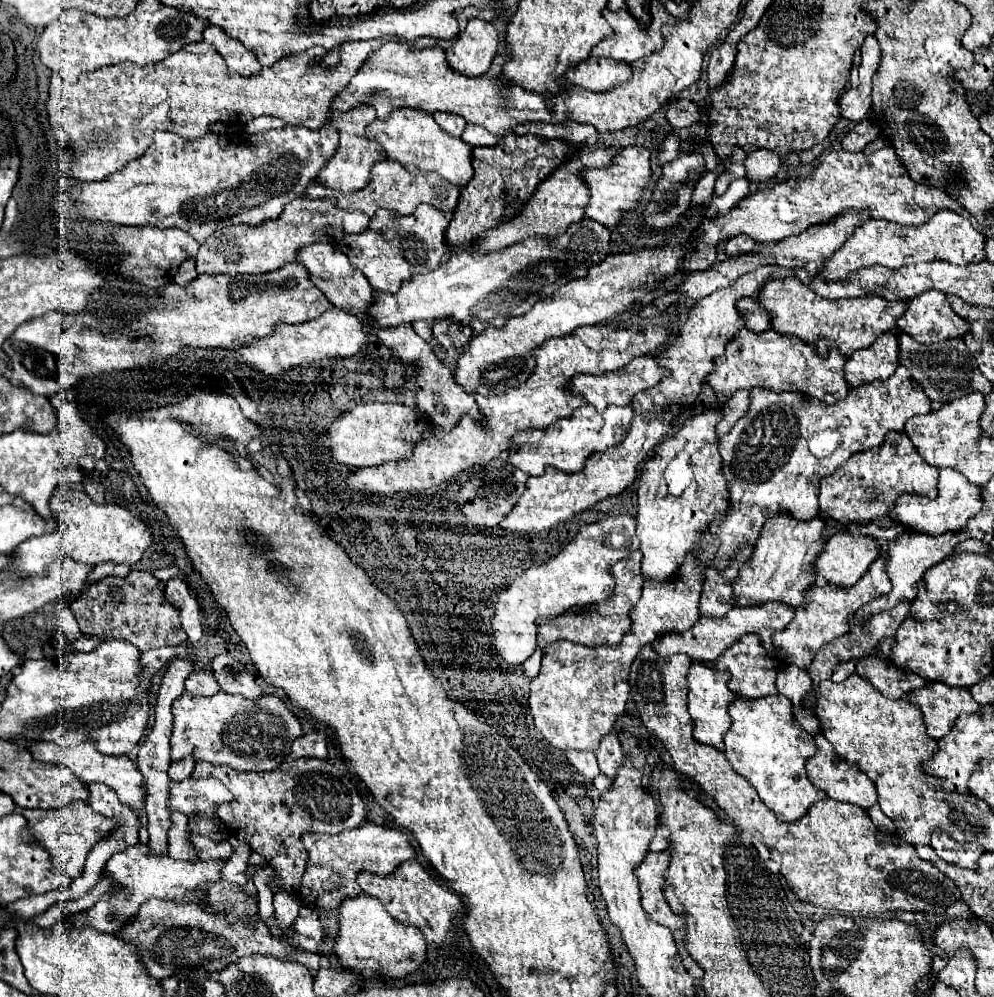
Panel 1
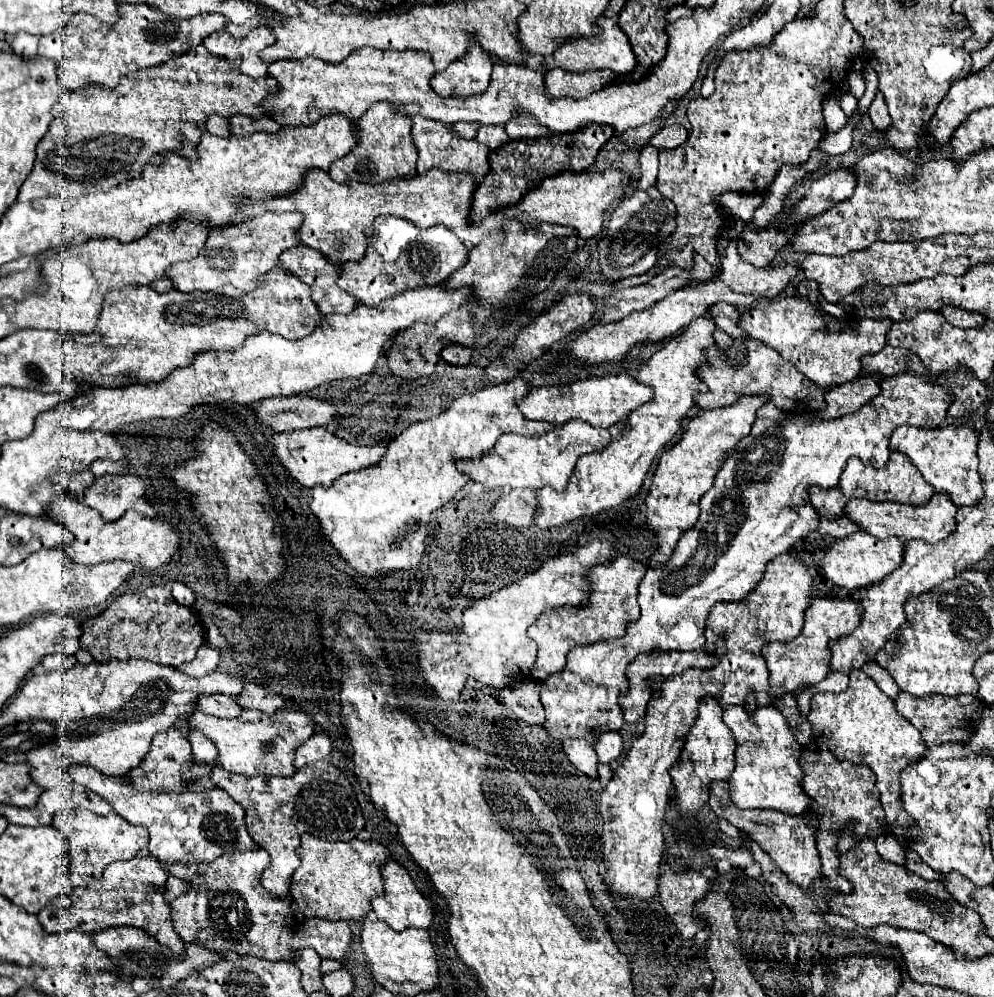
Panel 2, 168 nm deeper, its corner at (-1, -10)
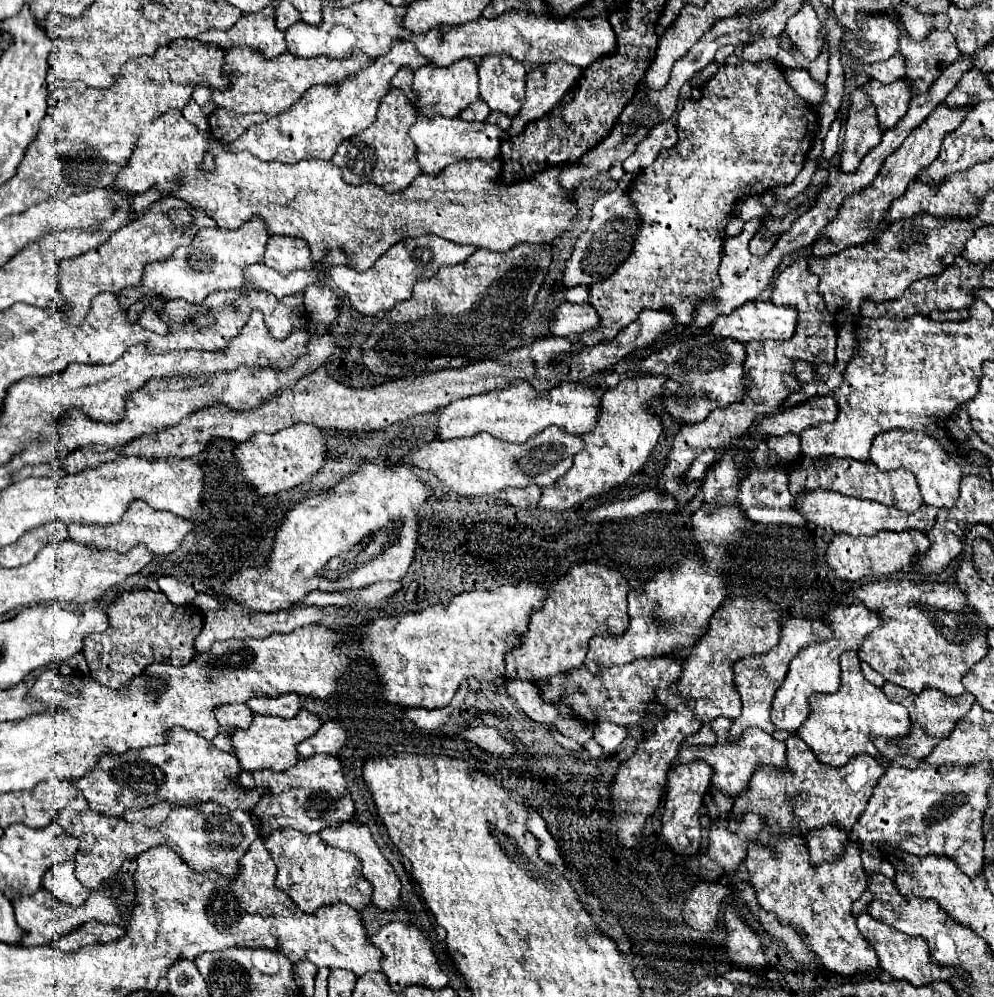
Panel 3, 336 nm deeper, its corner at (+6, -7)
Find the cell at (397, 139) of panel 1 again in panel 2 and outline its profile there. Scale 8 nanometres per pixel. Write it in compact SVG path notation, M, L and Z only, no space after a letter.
M411 116L411 136L415 142L415 148L419 152L417 158L417 172L427 172L431 168L441 168L445 172L463 172L463 174L471 174L475 180L481 180L483 176L487 176L489 172L489 148L481 146L475 140L463 140L457 134L453 134L453 130L449 126L443 126L431 118L423 118L423 116Z

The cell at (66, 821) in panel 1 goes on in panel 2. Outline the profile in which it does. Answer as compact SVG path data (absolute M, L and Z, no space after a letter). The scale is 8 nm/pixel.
M73 810L67 814L57 814L53 820L53 826L61 830L67 836L69 848L71 848L71 876L73 886L77 884L91 884L103 876L103 870L107 864L115 860L129 860L135 858L135 854L141 848L147 848L147 830L143 826L133 826L127 820L119 818L117 814L111 816L97 816L87 810Z

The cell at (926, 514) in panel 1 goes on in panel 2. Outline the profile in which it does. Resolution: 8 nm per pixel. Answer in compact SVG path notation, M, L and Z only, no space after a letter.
M935 494L927 506L907 506L899 502L863 502L863 500L851 500L845 506L845 516L849 516L855 524L859 524L865 532L869 532L875 538L903 538L905 542L911 538L921 538L925 542L937 544L943 542L949 534L955 530L955 516L959 506L949 498L949 494Z

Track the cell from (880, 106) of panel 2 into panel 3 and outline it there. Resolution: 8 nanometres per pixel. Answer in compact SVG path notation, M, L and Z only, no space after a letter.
M896 79L890 85L884 85L880 81L866 81L862 87L870 99L874 99L874 105L878 109L878 119L882 125L882 131L888 131L890 127L894 127L894 123L908 111L910 107L910 87L904 79Z

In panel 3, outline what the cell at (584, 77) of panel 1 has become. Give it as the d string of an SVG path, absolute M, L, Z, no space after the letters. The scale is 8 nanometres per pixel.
M564 61L534 67L526 75L526 101L512 119L512 127L506 131L506 135L520 135L526 123L540 119L540 115L546 115L552 107L556 107L556 103L560 103L560 99L568 93L568 87L572 87L578 77L580 67Z

